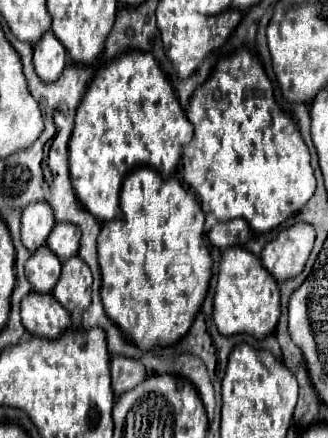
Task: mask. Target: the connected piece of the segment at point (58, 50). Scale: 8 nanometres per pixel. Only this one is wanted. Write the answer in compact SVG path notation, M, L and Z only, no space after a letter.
M48 30L34 46L34 66L36 74L44 82L54 82L62 74L66 66L66 48L54 38L52 30Z

